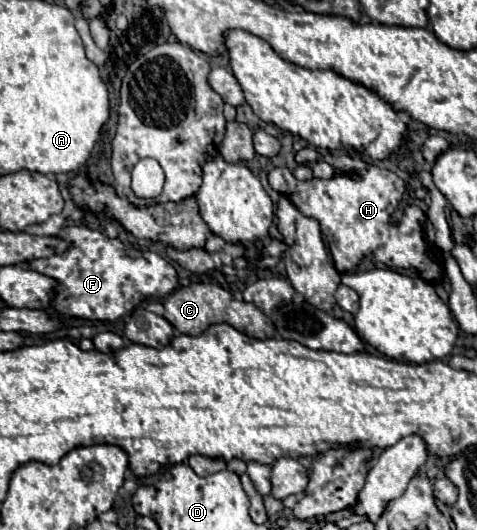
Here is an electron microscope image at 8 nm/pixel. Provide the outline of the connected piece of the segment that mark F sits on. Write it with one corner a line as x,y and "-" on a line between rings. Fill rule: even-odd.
64,227
58,237
70,241
72,247
62,255
54,255
54,267
50,267
46,259
34,259
28,263
28,267
42,273
42,275
48,275
48,277
54,277
56,281
60,281
60,285
56,287
56,297
52,301
52,307
62,317
80,317
80,319
92,319
92,321
94,319
116,321
124,313
128,315
138,303
142,303
146,299
150,299
150,301
164,299
166,295
170,295
178,287
178,275
176,275
174,267
152,251
150,251
150,261
148,261
142,255
142,251
132,249
132,247
124,247
124,243
120,239
110,239
102,231
94,231
88,227

